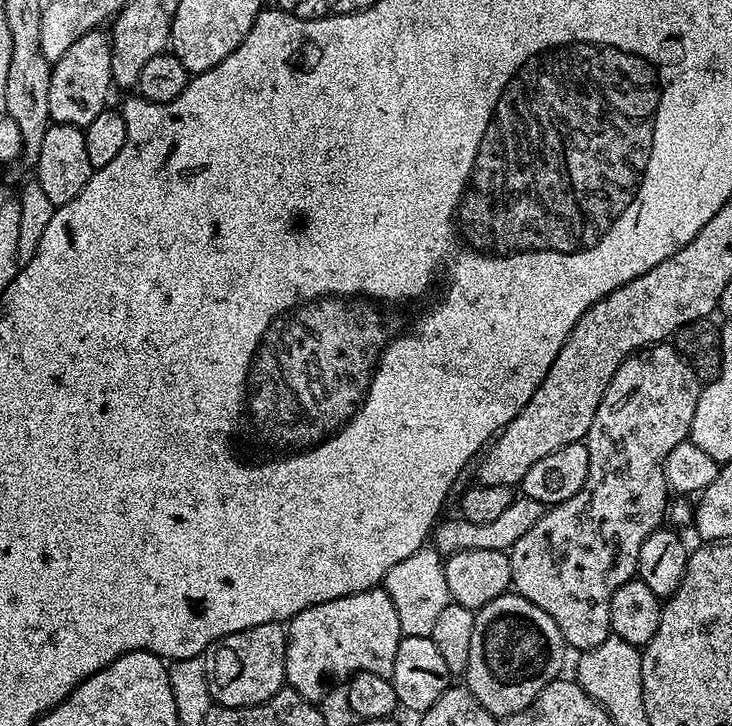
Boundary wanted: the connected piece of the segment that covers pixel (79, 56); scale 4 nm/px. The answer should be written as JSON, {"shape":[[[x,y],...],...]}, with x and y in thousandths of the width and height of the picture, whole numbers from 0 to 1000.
{"shape":[[[130,41],[112,48],[70,90],[68,167],[117,178],[134,157],[149,147],[148,125],[154,125],[153,56],[149,45]]]}

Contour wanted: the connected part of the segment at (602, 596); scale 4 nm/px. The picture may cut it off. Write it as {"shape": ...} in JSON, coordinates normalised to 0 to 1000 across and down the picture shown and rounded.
{"shape":[[[917,472],[888,474],[884,479],[876,479],[873,485],[866,485],[854,493],[844,504],[839,521],[833,521],[833,532],[828,532],[828,543],[822,543],[822,554],[817,554],[811,581],[806,581],[806,592],[801,602],[806,625],[806,647],[801,653],[801,664],[795,664],[795,675],[790,675],[790,680],[784,680],[784,686],[773,686],[773,691],[753,696],[745,704],[743,711],[735,713],[735,719],[730,719],[730,725],[724,725],[724,730],[719,730],[719,736],[713,736],[713,741],[708,741],[708,747],[702,747],[702,752],[697,756],[694,773],[699,781],[699,810],[705,820],[730,829],[730,835],[735,835],[735,840],[746,840],[746,846],[751,846],[751,851],[757,851],[757,858],[761,860],[762,868],[768,868],[768,879],[777,894],[811,894],[820,886],[828,884],[833,876],[836,869],[833,824],[839,824],[839,813],[844,813],[844,807],[850,807],[870,792],[872,763],[877,758],[877,747],[883,741],[888,741],[888,736],[908,720],[910,707],[915,698],[915,674],[910,664],[907,638],[915,620],[921,620],[921,614],[941,605],[958,533],[959,528],[951,518],[949,510]]]}

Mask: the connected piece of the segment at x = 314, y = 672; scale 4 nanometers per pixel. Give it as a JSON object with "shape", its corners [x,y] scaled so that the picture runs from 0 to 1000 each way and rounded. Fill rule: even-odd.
{"shape":[[[523,809],[501,810],[499,815],[490,815],[482,821],[469,821],[467,824],[456,824],[451,829],[440,829],[430,832],[422,837],[414,837],[411,843],[392,855],[391,875],[391,906],[388,908],[388,934],[392,946],[399,948],[407,956],[413,956],[413,961],[418,961],[423,968],[436,971],[437,963],[448,953],[448,935],[452,931],[470,931],[469,934],[480,934],[489,926],[504,926],[505,928],[516,928],[518,931],[534,933],[538,923],[538,901],[544,901],[544,890],[549,880],[549,872],[544,862],[544,840],[538,840],[538,829],[533,829],[533,818],[525,815]]]}

